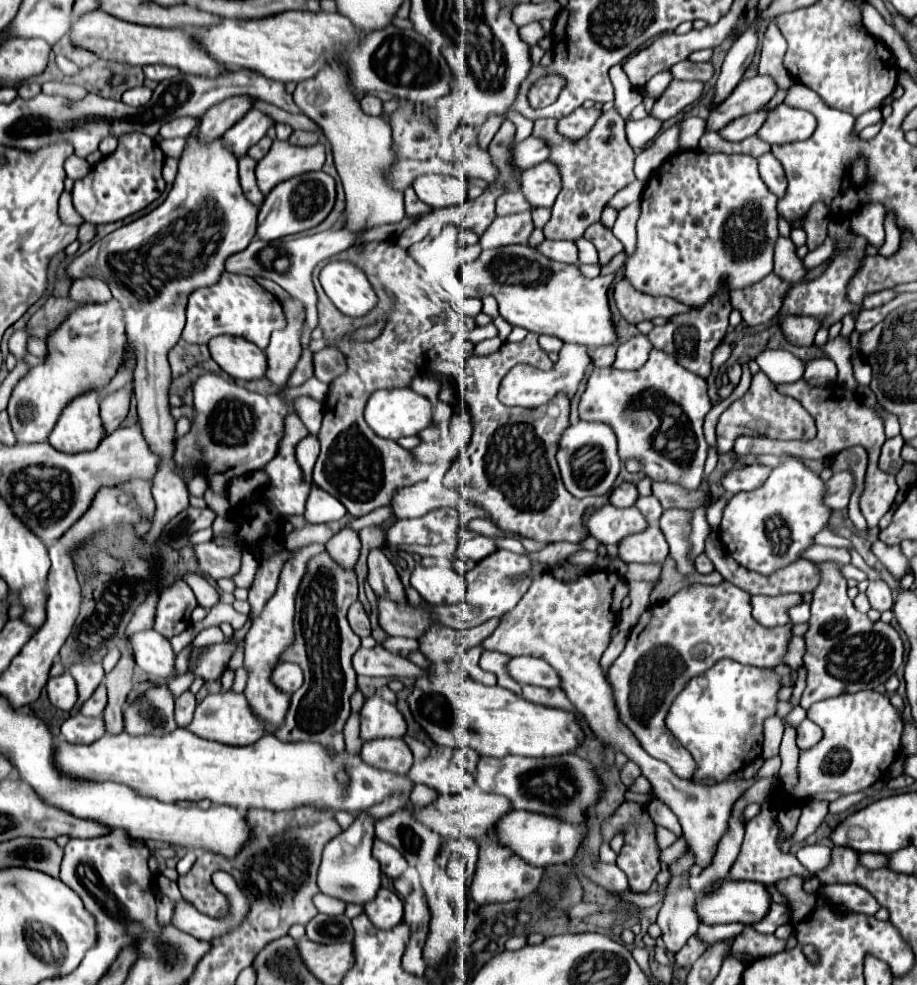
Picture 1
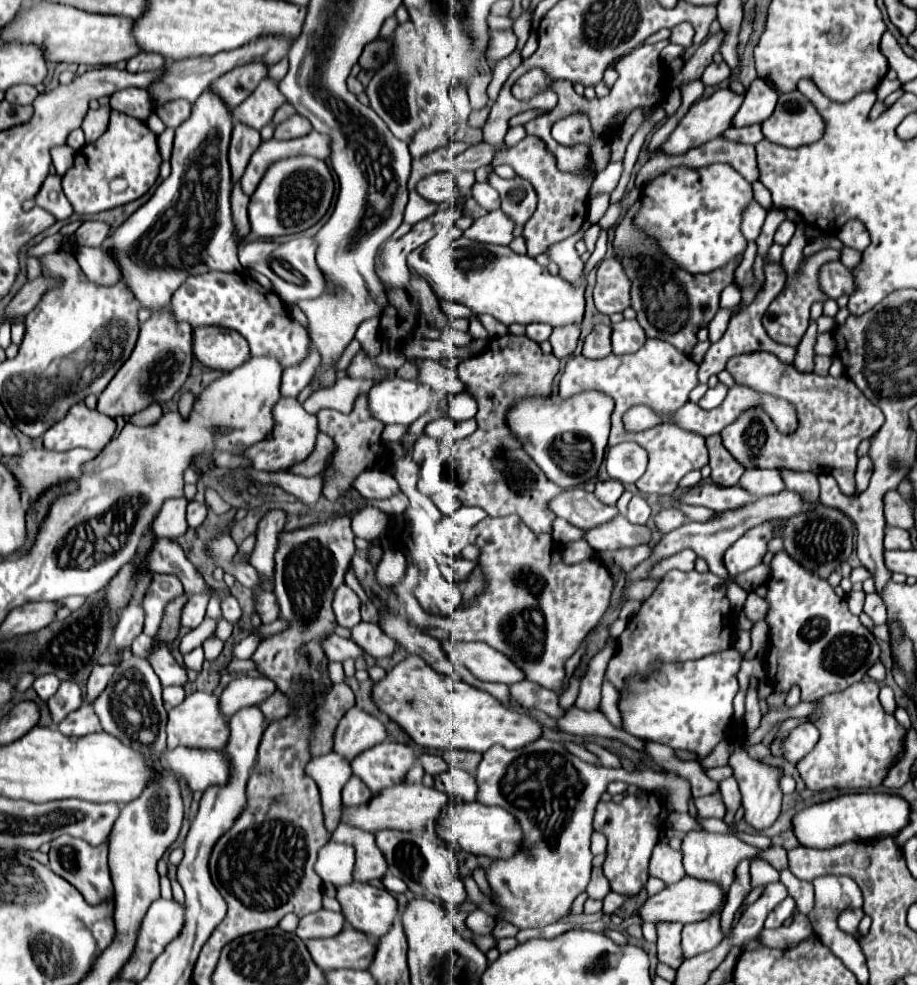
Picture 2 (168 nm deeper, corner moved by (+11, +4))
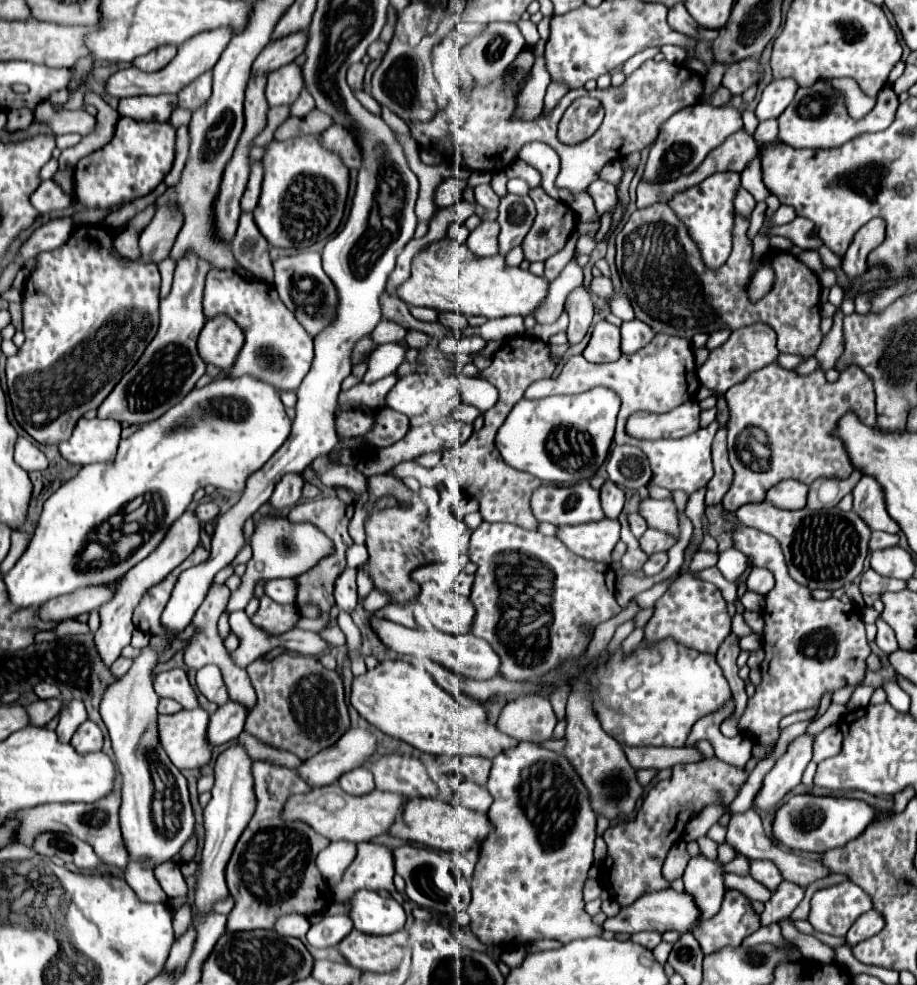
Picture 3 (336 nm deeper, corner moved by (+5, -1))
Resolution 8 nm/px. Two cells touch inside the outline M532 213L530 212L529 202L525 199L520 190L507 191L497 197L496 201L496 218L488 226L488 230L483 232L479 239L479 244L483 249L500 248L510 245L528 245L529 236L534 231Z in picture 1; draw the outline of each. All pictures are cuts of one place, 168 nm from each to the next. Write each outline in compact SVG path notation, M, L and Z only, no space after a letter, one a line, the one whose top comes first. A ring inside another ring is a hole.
M520 190L507 191L497 197L496 217L530 210L529 202Z
M530 210L496 217L488 230L483 232L479 244L483 249L500 248L510 245L528 245L534 231Z

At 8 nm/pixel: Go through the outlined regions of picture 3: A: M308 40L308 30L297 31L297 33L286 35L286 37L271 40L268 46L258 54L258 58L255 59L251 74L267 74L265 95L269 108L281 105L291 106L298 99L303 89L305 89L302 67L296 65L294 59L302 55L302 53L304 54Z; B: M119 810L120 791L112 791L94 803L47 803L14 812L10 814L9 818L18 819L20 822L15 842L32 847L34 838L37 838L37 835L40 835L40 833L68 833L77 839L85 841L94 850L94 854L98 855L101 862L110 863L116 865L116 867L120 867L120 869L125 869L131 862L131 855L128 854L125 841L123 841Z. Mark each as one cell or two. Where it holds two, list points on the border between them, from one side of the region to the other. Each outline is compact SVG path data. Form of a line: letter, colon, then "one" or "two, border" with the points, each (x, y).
A: two, border (293, 62), (287, 62), (267, 74)
B: one

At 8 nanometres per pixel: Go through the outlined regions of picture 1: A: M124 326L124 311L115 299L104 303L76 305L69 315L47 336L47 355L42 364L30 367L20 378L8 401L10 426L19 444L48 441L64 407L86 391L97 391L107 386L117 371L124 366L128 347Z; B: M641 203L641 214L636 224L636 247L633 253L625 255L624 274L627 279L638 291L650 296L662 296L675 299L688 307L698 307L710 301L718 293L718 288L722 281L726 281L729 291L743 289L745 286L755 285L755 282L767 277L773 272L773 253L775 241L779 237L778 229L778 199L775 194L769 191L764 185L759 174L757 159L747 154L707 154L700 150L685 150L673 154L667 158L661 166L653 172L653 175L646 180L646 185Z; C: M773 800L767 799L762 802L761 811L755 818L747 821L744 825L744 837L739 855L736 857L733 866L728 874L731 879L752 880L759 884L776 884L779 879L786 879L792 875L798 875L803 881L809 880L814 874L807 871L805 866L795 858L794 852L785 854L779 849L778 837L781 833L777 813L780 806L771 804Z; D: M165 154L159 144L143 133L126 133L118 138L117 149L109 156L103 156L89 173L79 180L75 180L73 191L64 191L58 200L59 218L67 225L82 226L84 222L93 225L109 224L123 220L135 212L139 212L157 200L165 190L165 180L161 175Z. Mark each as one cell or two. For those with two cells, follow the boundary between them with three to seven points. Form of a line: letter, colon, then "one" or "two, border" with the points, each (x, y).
A: one
B: one
C: one
D: two, border (71, 193), (73, 207), (85, 221)

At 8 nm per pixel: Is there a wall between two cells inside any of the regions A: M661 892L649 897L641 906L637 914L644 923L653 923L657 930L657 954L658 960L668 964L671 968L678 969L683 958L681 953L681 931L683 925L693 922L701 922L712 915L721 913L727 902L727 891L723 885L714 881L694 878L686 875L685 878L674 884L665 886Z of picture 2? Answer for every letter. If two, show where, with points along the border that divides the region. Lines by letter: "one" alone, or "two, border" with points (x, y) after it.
A: two, border (654, 924), (657, 921), (677, 921), (683, 924)

